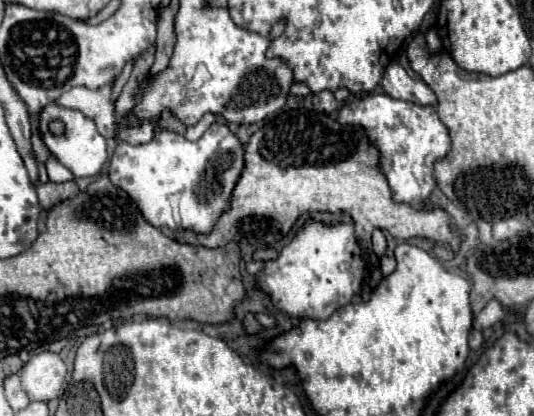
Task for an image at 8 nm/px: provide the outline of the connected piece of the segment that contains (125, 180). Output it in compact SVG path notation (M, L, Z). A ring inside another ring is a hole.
M215 122L197 142L189 142L185 136L169 132L169 130L157 132L151 142L139 144L139 146L119 142L111 158L111 164L109 164L109 180L117 188L129 194L129 198L137 204L143 218L151 226L167 234L189 230L189 228L195 232L211 232L211 228L215 226L215 220L219 220L219 216L227 210L231 192L235 188L235 182L241 170L243 170L241 142L235 138L235 134L225 124Z

